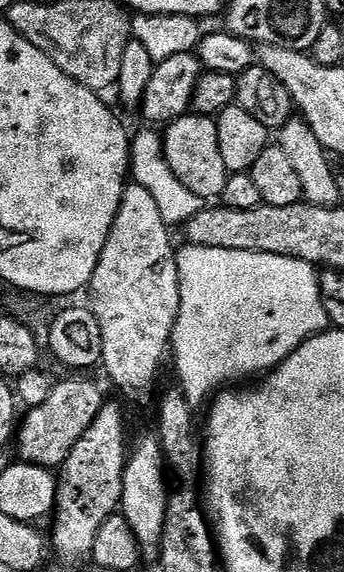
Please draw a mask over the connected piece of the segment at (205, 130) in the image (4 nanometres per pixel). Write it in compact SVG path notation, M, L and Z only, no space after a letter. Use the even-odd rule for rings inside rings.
M187 114L179 120L172 120L165 125L164 135L160 140L160 152L165 156L172 174L196 194L203 202L217 201L224 190L228 171L220 154L217 142L217 126L209 116Z

